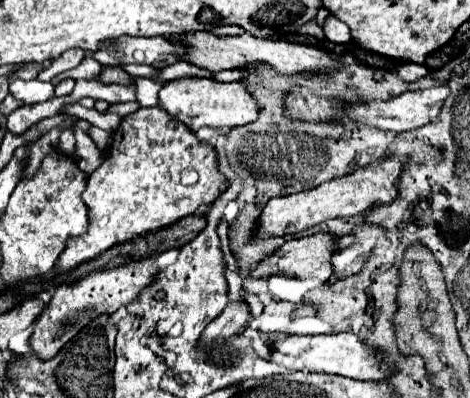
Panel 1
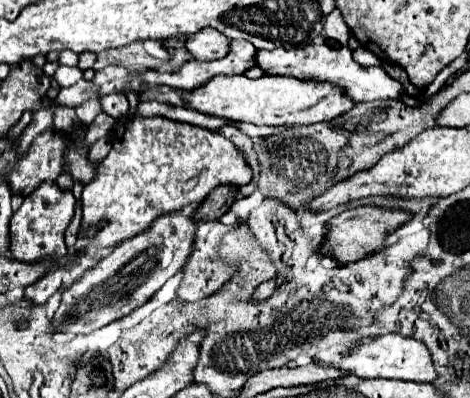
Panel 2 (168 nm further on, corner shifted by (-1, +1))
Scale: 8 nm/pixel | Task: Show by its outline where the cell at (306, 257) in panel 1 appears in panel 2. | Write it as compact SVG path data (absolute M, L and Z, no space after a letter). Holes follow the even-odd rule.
M368 205L346 209L344 213L340 213L338 217L326 223L326 229L328 229L324 237L324 245L328 247L326 255L336 259L340 265L356 263L364 259L366 255L374 253L374 249L378 249L384 243L384 237L392 233L396 227L400 227L404 221L408 221L408 217L410 215L406 211L388 211L388 209L378 209L378 207L368 207Z

